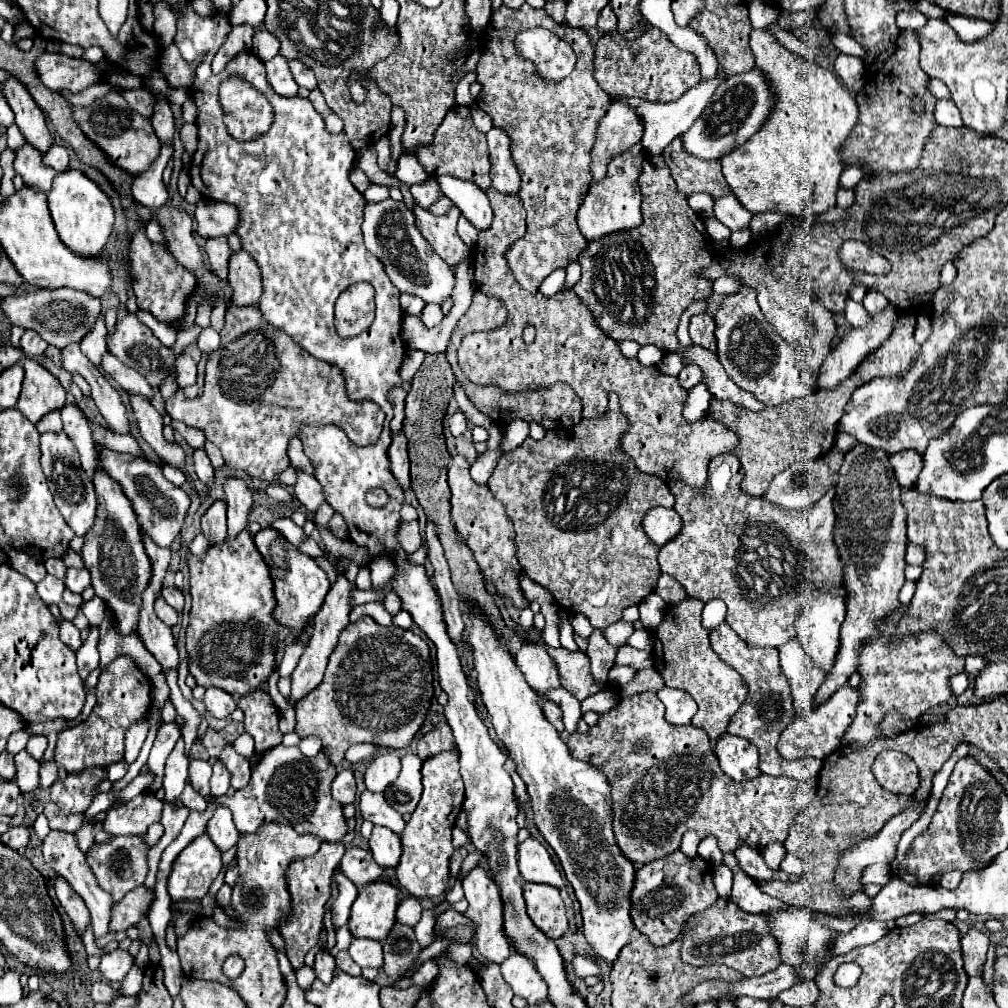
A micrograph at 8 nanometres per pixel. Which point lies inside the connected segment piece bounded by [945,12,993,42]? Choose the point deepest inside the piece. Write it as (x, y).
(969, 29)

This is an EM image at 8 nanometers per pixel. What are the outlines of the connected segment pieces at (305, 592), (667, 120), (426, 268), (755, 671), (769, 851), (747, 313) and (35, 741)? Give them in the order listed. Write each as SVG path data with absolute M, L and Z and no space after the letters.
M263 528L253 536L253 542L259 554L265 558L265 564L269 566L269 574L273 578L273 594L277 598L273 618L277 618L277 622L281 622L283 626L289 626L291 636L297 638L321 608L321 602L325 600L325 594L331 588L331 582L327 580L325 572L315 564L311 556L301 554L277 530Z
M715 76L715 80L709 80L709 82L701 82L699 86L691 88L685 96L681 96L679 100L675 102L669 102L669 104L653 104L653 102L645 102L645 100L637 100L637 98L619 98L623 104L629 104L631 108L635 108L635 112L639 112L643 116L643 122L645 122L645 134L643 134L643 140L641 140L641 146L651 152L651 154L661 154L665 150L665 146L669 146L673 142L673 138L677 138L679 134L683 134L685 130L689 130L693 126L693 122L701 116L701 112L705 110L705 106L709 106L711 102L711 96L715 92L715 88L723 82L723 76Z
M391 198L383 202L367 202L365 220L361 224L365 246L385 264L385 270L399 292L415 294L425 302L441 304L451 296L453 290L453 270L433 252L433 248L421 238L415 228L413 212L405 206L405 202L395 202Z
M725 622L711 632L711 648L717 652L717 656L723 662L733 666L745 678L745 682L749 686L749 696L747 696L745 704L739 708L739 712L731 718L727 732L741 736L741 738L745 738L745 740L749 740L751 744L757 746L759 770L763 774L787 776L787 778L795 778L795 780L817 778L819 770L823 766L821 760L817 760L813 756L805 756L805 758L799 758L799 760L783 760L777 754L777 740L779 740L783 728L787 728L787 724L793 720L793 714L795 714L793 712L793 698L791 698L791 692L789 692L789 682L783 676L781 666L779 666L779 652L775 648L749 646L733 630L729 630L729 626Z
M771 844L771 846L767 846L767 848L761 852L761 856L763 856L765 864L767 864L771 870L779 870L779 864L781 864L781 860L783 860L783 856L785 856L785 846L783 846L783 844Z
M741 288L735 294L725 296L721 308L715 312L719 362L741 390L753 394L765 406L781 406L783 402L803 398L817 388L819 368L833 346L835 324L833 314L825 310L817 298L813 298L803 316L805 324L815 330L815 336L799 346L791 346L763 318L761 308L757 304L757 292L753 288Z
M31 736L25 750L27 750L35 760L41 760L45 748L47 748L47 738L45 738L45 736Z

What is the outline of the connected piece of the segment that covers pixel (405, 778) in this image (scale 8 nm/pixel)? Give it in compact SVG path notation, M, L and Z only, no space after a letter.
M409 752L401 758L401 774L393 782L393 786L385 788L383 796L397 812L411 814L419 802L421 790L421 760L417 758L417 754Z

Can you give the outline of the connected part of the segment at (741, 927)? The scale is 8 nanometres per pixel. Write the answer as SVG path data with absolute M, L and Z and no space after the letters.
M719 898L703 914L693 914L683 922L681 960L691 966L725 964L743 976L761 976L779 966L777 942L769 934L769 926L763 914L747 914L739 910L731 900Z

